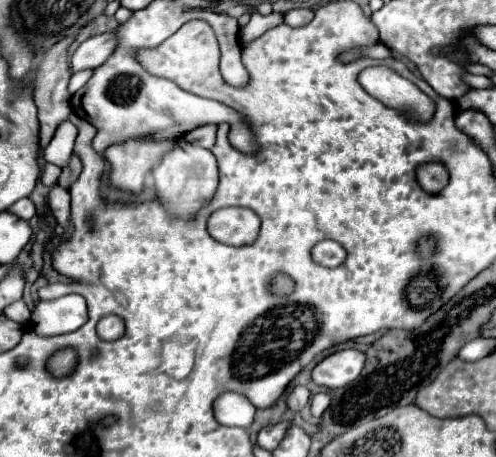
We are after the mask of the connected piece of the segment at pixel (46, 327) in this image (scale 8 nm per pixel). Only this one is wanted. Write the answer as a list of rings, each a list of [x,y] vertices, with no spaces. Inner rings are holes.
[[[65,295],[52,301],[39,300],[31,323],[39,335],[61,335],[77,331],[87,321],[87,305],[81,295]]]

